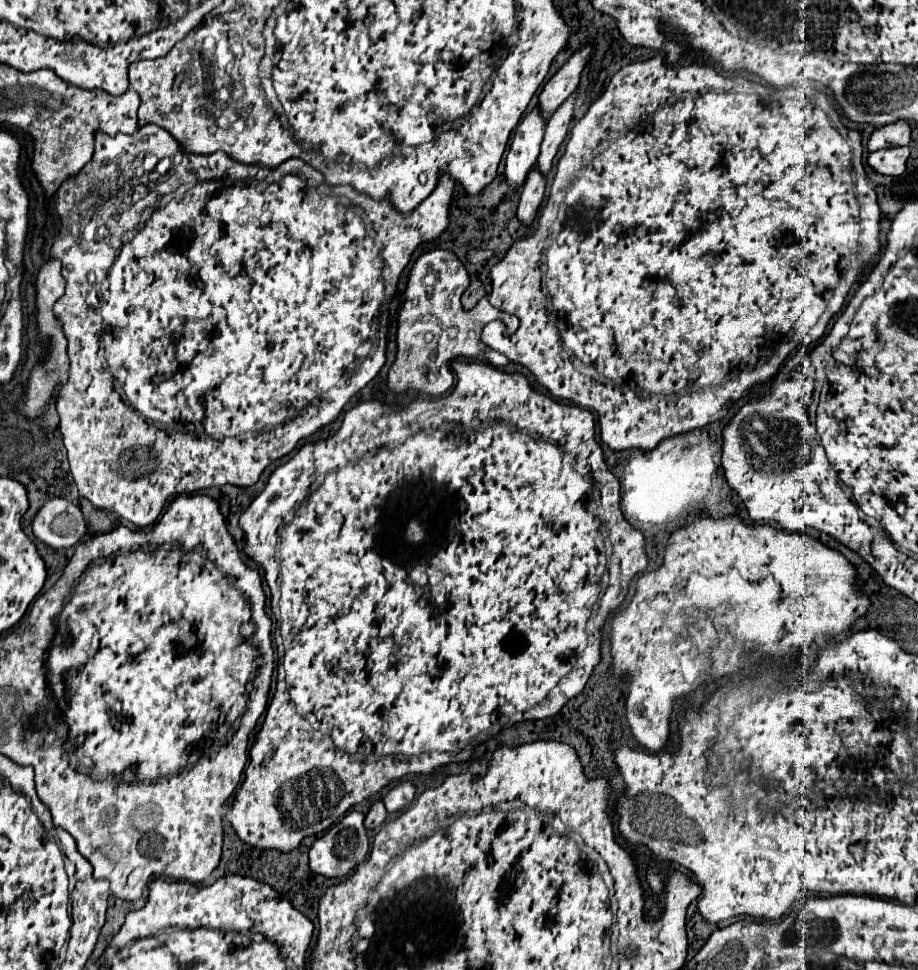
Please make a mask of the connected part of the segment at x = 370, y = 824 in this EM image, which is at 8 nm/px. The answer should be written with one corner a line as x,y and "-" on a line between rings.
382,802
372,804
370,812
366,814
366,828
368,828
368,830
376,830
376,828
380,828
380,826
384,824
386,816
388,816
388,812
386,812
386,808
384,808

